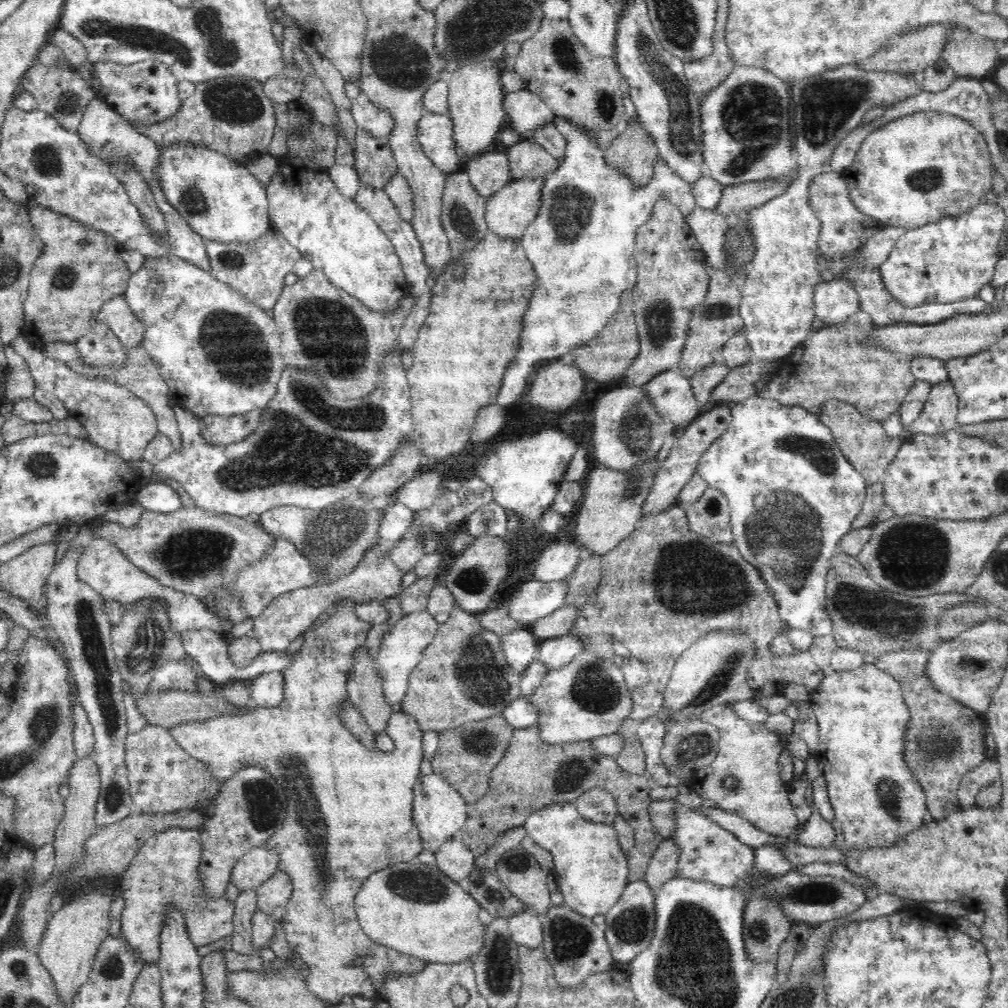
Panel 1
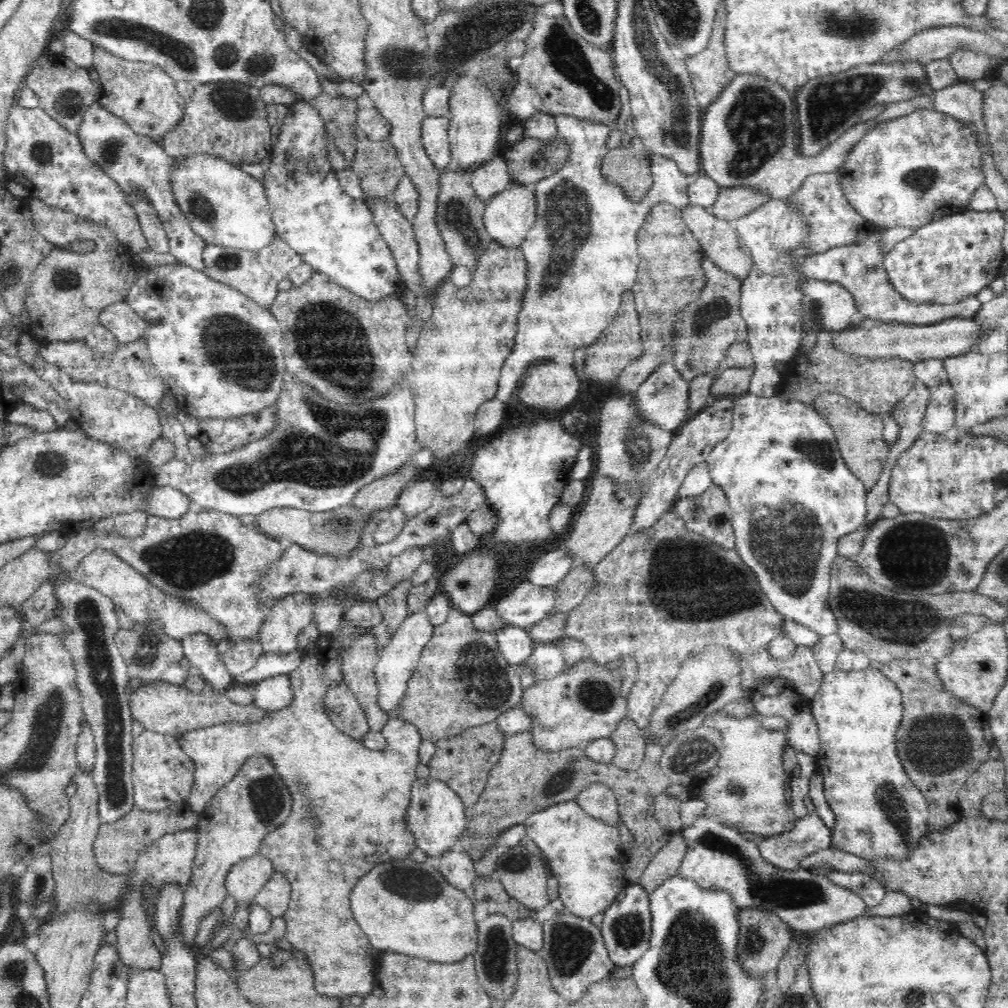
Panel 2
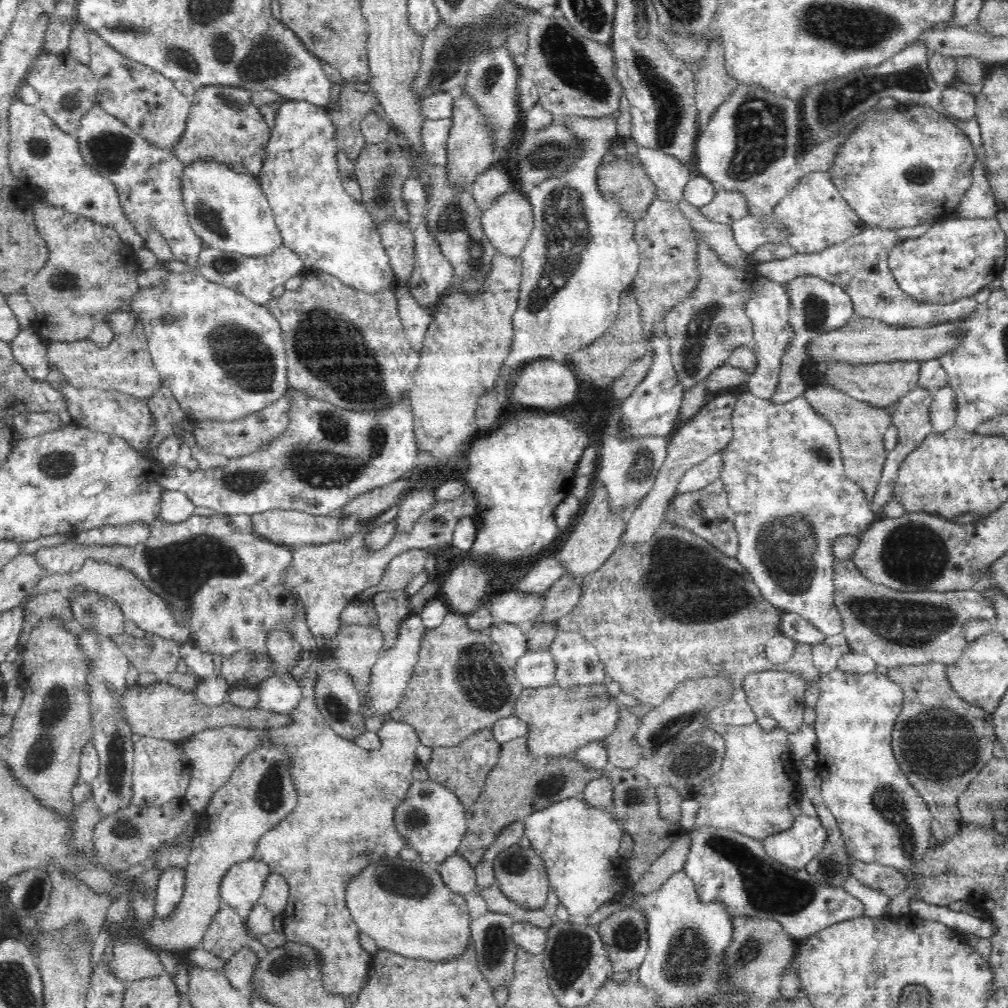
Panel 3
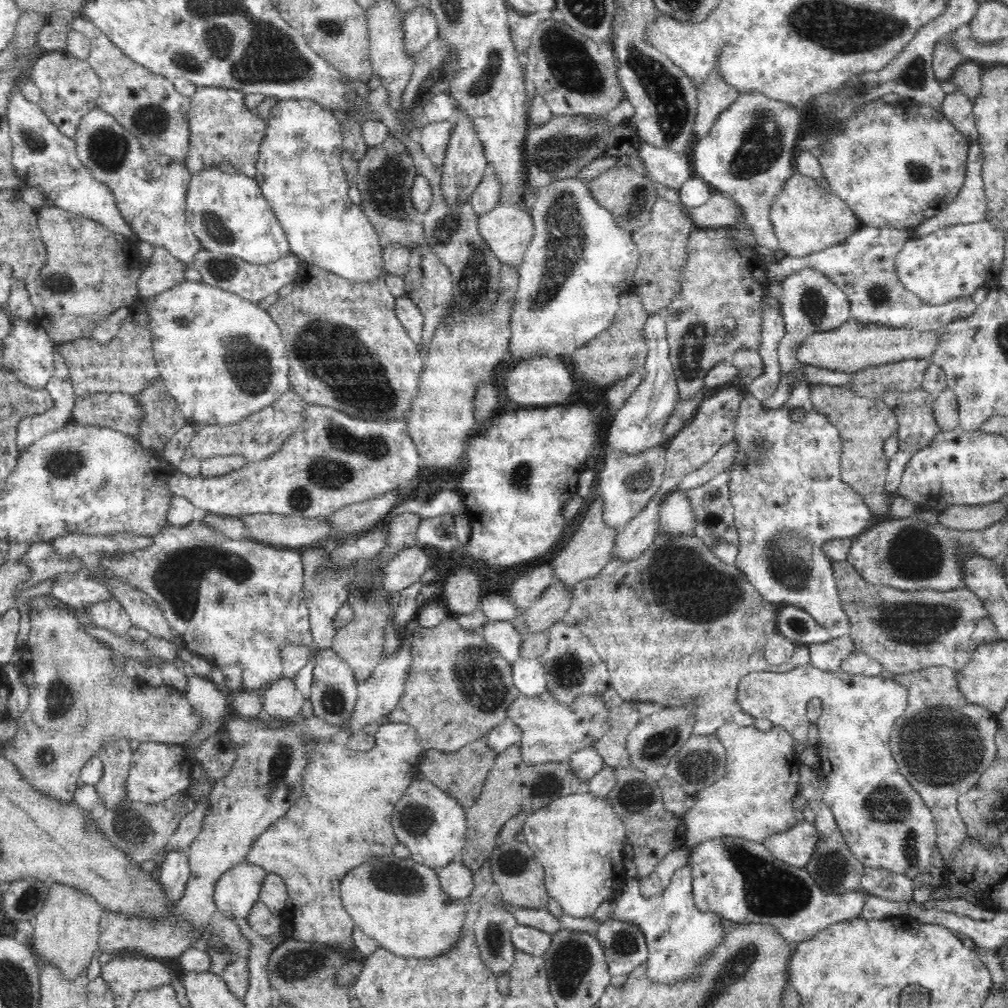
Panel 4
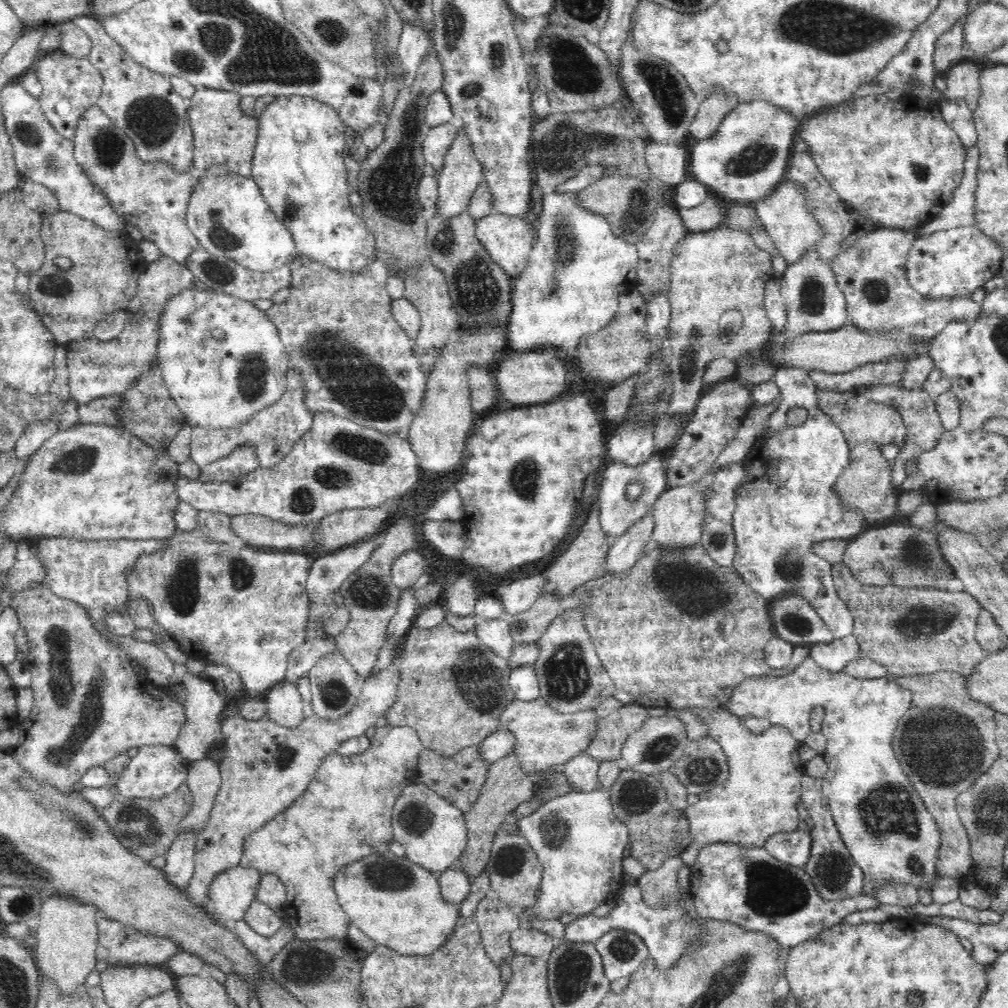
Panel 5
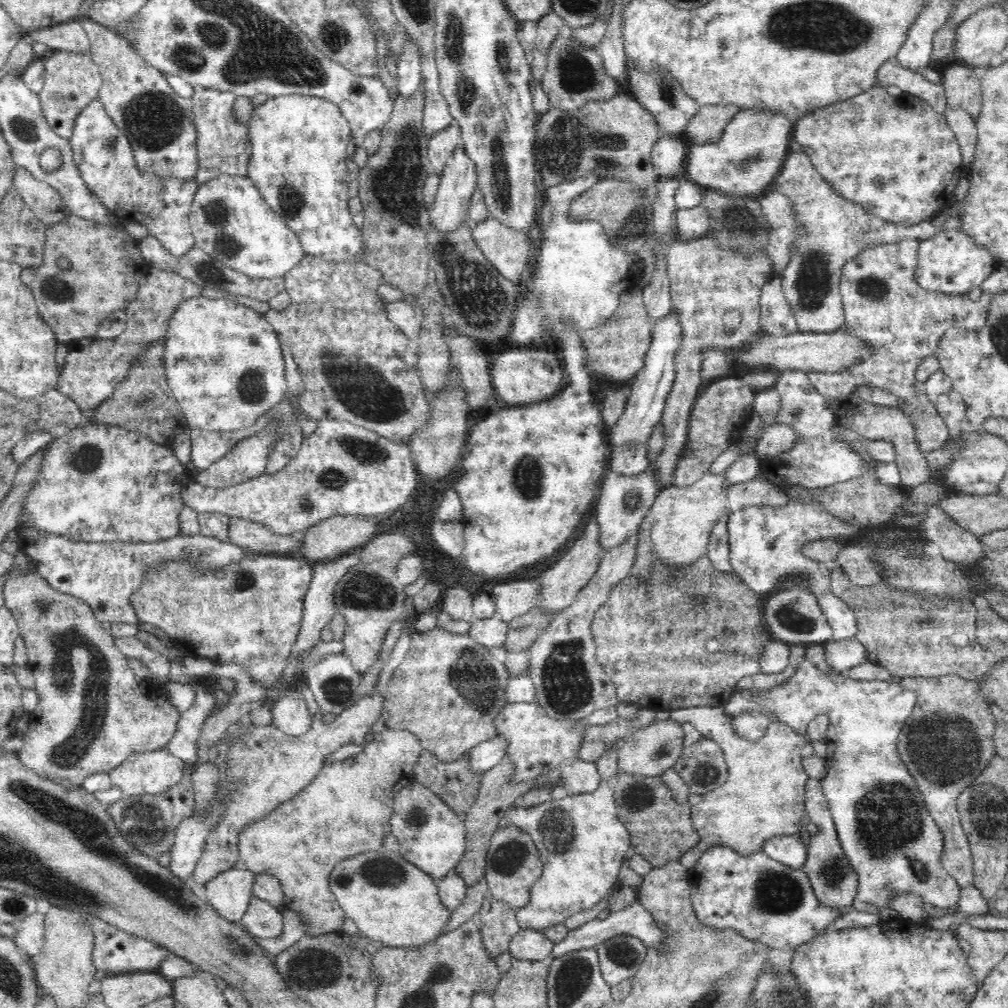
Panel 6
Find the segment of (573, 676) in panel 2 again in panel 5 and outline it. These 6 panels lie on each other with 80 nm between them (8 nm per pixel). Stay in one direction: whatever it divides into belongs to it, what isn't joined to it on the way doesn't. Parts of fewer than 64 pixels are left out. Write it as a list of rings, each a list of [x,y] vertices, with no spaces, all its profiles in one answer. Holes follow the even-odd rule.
[[[542,698],[536,700],[514,699],[502,711],[498,730],[509,730],[516,739],[513,752],[524,773],[533,774],[561,767],[583,752],[596,736],[597,714],[595,708],[580,710],[574,714],[560,714]]]

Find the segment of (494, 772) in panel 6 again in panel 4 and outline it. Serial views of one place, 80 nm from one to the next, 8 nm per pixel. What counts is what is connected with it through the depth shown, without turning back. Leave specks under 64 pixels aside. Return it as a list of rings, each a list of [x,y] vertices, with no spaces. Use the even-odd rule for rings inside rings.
[[[516,742],[502,754],[495,758],[494,766],[488,774],[480,797],[474,806],[467,810],[467,836],[465,846],[458,854],[458,859],[472,872],[478,872],[480,866],[488,860],[495,846],[498,844],[499,834],[502,827],[510,818],[520,812],[533,812],[548,806],[550,802],[582,792],[584,784],[578,776],[572,773],[569,761],[546,762],[546,764],[526,764],[523,761],[521,744]]]

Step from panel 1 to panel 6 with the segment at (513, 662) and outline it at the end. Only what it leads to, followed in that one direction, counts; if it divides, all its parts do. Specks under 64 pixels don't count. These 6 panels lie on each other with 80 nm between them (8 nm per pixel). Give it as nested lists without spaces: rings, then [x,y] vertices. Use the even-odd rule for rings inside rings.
[[[498,616],[485,619],[477,619],[471,622],[469,635],[482,646],[501,654],[501,648],[505,641],[509,623],[504,622]]]

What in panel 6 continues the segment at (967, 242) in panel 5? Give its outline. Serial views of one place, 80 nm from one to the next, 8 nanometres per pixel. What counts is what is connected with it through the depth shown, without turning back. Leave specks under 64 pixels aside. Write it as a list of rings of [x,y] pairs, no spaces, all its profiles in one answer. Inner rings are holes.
[[[959,228],[948,229],[928,240],[922,240],[918,246],[918,268],[916,281],[920,287],[929,292],[943,294],[968,295],[974,286],[980,286],[992,270],[1002,263],[989,251],[978,246],[967,234]]]

